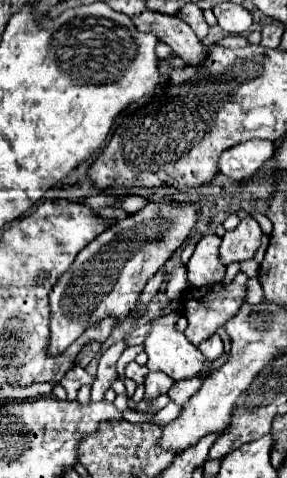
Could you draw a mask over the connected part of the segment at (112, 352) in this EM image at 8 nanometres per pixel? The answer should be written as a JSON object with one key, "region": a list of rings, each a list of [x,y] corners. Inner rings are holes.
{"region":[[[123,341],[111,345],[99,359],[99,369],[97,369],[97,381],[91,385],[91,401],[101,401],[105,391],[111,387],[111,383],[117,379],[117,371],[115,371],[115,363],[119,359],[119,355],[123,353],[125,345]]]}

